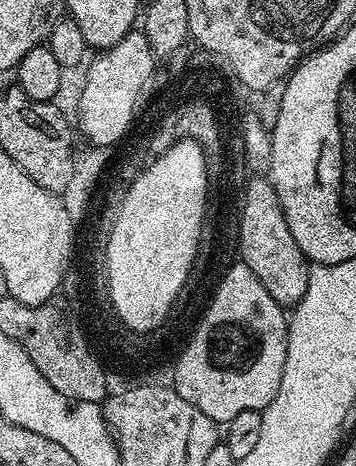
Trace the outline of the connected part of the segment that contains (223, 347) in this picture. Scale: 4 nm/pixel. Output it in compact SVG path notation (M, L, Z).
M239 264L222 285L191 349L173 363L172 387L217 424L230 422L240 412L265 410L284 380L287 329L287 311L268 296L268 288L256 280L252 268Z

